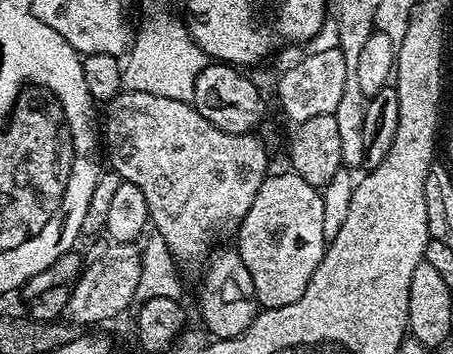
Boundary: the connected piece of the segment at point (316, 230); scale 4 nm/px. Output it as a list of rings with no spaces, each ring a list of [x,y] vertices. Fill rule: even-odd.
[[[294,172],[270,173],[258,188],[235,237],[236,252],[243,264],[247,264],[247,272],[251,272],[258,303],[270,310],[283,304],[295,304],[325,255],[327,240],[323,236],[321,190]]]

